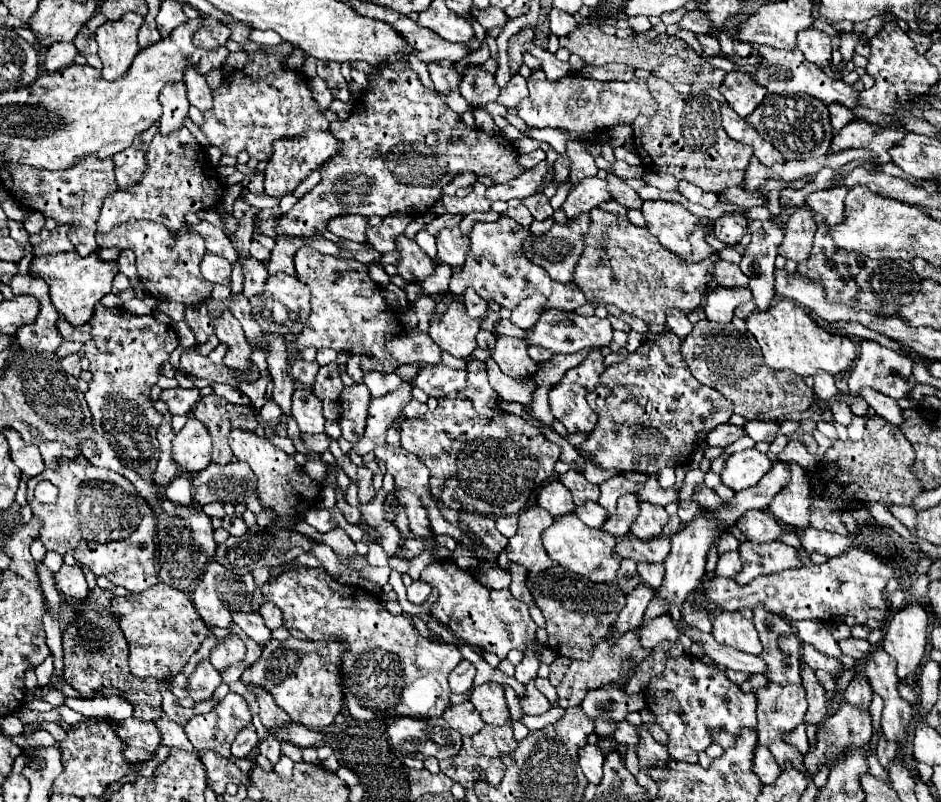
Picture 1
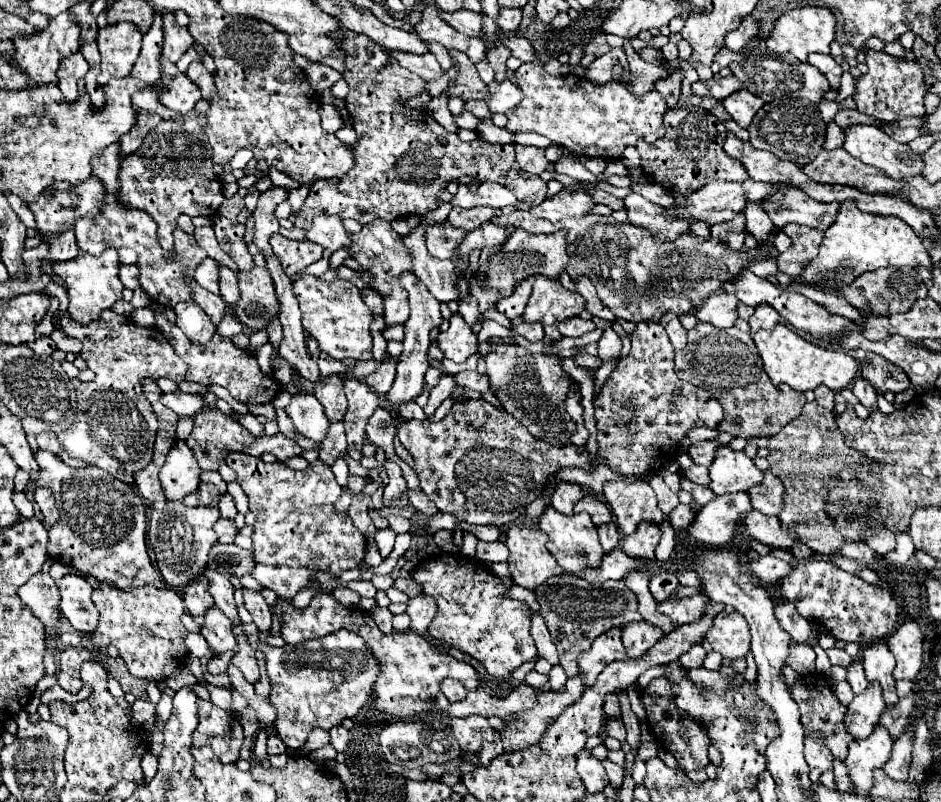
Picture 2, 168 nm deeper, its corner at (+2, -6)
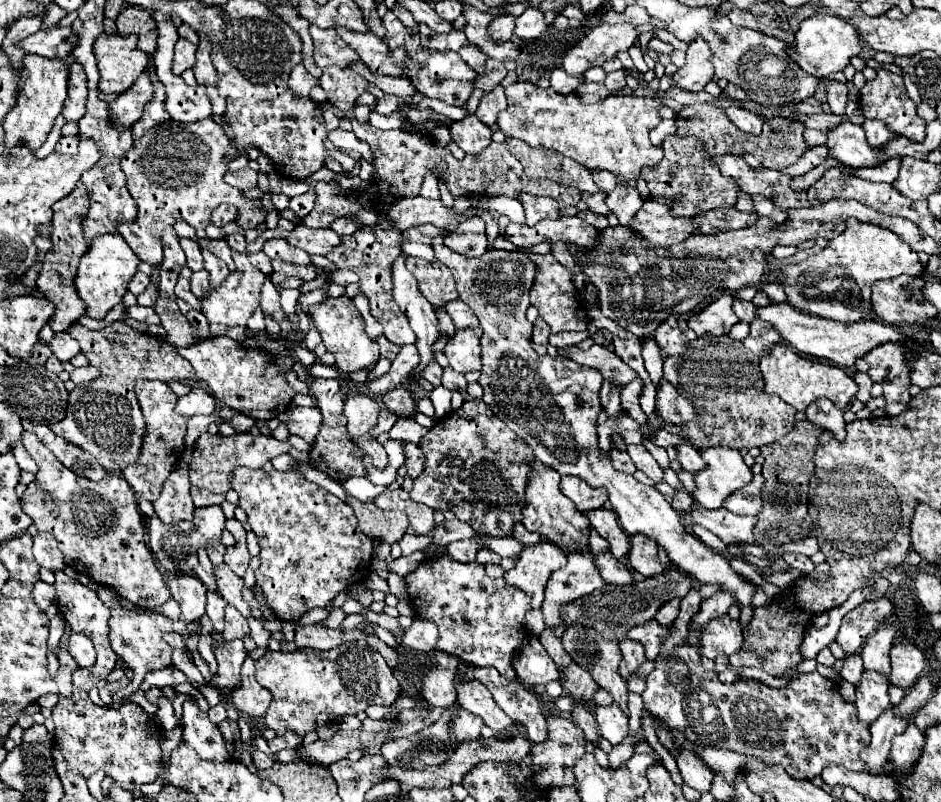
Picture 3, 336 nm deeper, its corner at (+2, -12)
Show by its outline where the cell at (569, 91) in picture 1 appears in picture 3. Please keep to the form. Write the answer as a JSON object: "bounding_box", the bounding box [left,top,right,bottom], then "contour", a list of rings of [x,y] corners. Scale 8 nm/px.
{"bounding_box":[497,81,665,179],"contour":[[[517,81],[505,87],[505,95],[507,95],[509,107],[499,113],[499,119],[497,119],[499,129],[507,137],[517,137],[525,141],[529,147],[541,145],[545,149],[551,149],[565,157],[575,159],[587,169],[607,169],[621,179],[637,179],[641,167],[657,165],[663,159],[663,149],[653,147],[649,139],[649,131],[657,127],[663,119],[659,115],[659,109],[665,103],[659,97],[619,97],[611,93],[597,103],[585,103],[577,93],[559,95],[551,87],[543,89],[531,81]]]}

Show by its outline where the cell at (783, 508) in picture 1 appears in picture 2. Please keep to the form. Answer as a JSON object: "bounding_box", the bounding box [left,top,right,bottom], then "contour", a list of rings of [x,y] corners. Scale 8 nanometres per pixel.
{"bounding_box":[747,471,783,515],"contour":[[[763,471],[765,477],[759,485],[755,485],[755,489],[747,491],[747,495],[751,497],[751,505],[753,509],[765,513],[765,515],[777,515],[781,511],[783,505],[783,483],[773,477],[771,471]]]}

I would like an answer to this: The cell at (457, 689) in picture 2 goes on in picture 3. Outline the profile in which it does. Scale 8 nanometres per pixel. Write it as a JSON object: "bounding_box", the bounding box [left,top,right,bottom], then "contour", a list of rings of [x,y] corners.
{"bounding_box":[421,653,457,707],"contour":[[[435,653],[435,665],[423,677],[421,695],[433,707],[451,707],[457,699],[453,687],[453,673],[457,669],[457,659],[447,653]]]}

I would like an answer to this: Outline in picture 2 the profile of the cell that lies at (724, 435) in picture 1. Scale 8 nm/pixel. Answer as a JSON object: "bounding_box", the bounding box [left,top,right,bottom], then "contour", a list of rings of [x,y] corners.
{"bounding_box":[687,441,719,467],"contour":[[[701,441],[701,443],[693,443],[689,449],[687,449],[687,455],[691,457],[691,461],[695,465],[705,465],[709,467],[713,457],[715,457],[715,447],[719,443],[717,441]]]}

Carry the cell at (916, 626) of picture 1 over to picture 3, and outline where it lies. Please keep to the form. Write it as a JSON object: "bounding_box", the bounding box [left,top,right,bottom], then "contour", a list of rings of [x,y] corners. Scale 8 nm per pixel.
{"bounding_box":[891,645,925,689],"contour":[[[893,645],[891,649],[891,683],[903,689],[909,689],[917,683],[921,677],[921,671],[925,667],[925,657],[921,649],[915,645]]]}

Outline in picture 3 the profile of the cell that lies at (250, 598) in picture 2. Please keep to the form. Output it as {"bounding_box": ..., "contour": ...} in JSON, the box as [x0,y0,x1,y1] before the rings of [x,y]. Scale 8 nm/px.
{"bounding_box":[215,565,251,619],"contour":[[[227,565],[223,567],[215,567],[215,575],[217,575],[217,587],[219,587],[219,593],[221,597],[227,601],[227,603],[233,603],[243,617],[251,619],[251,607],[249,603],[243,599],[243,579],[237,577]]]}

